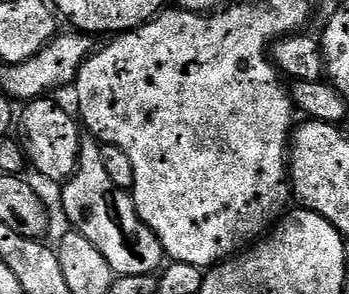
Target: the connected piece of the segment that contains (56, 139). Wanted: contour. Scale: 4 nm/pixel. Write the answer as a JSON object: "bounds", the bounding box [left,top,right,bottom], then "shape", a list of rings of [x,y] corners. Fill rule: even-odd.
{"bounds":[18,95,82,182],"shape":[[[47,95],[37,96],[35,100],[27,101],[21,107],[24,108],[21,112],[19,109],[18,139],[33,169],[37,168],[48,180],[66,182],[78,166],[82,128],[73,113],[72,117],[58,101],[48,99],[52,98]]]}

